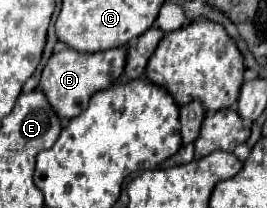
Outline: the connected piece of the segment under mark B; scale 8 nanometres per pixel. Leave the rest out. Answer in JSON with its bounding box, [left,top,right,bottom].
[38,47,126,121]

